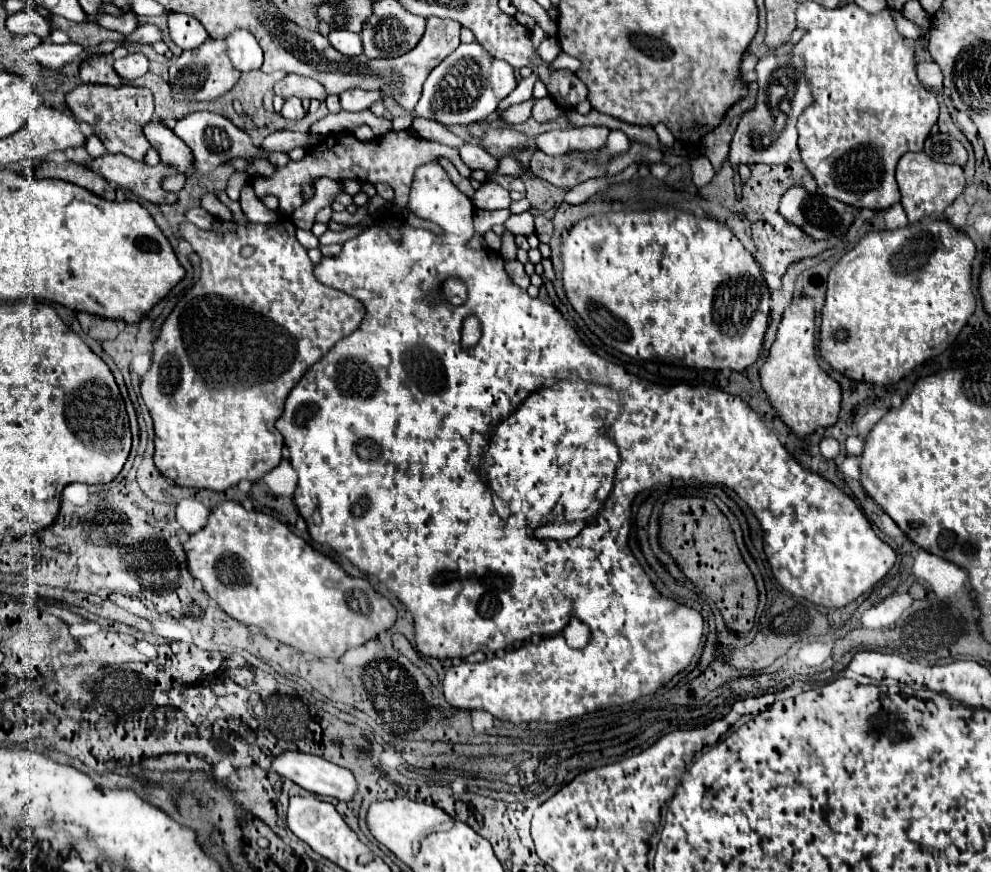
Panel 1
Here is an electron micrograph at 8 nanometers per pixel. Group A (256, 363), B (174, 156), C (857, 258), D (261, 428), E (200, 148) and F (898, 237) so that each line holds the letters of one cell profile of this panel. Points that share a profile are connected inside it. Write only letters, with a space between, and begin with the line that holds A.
A D
B
C F
E

